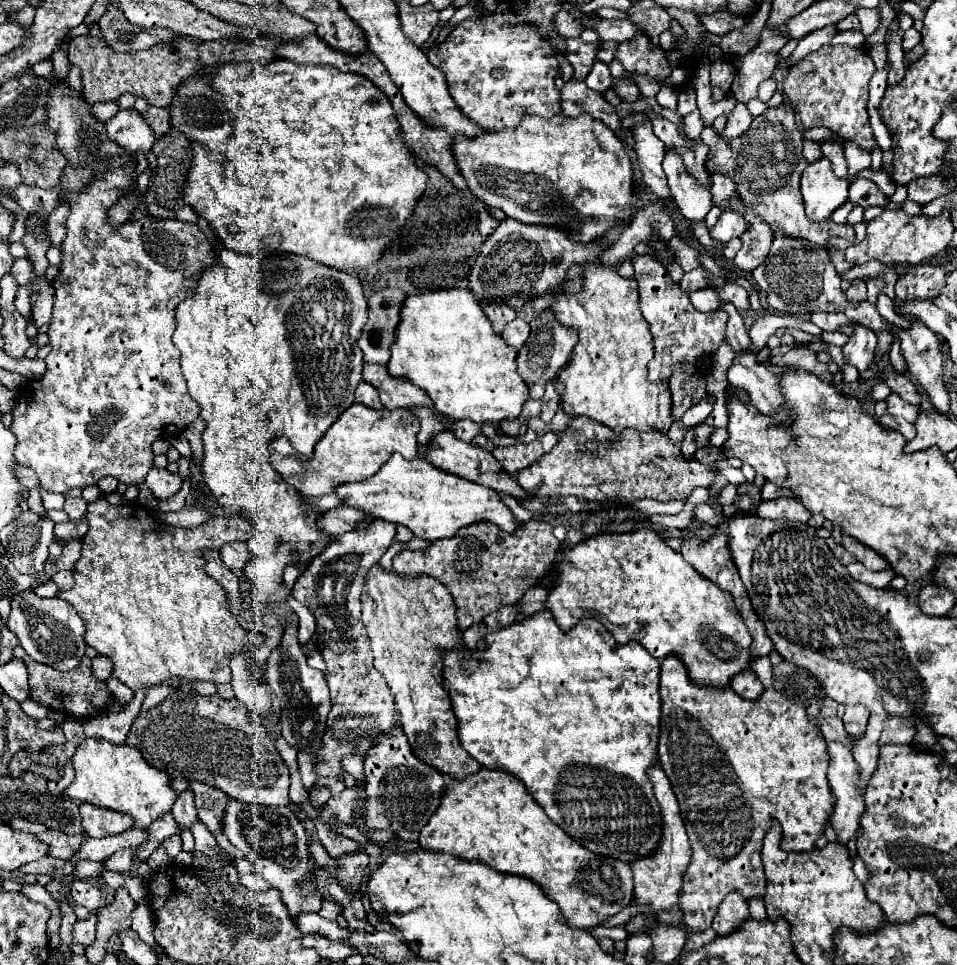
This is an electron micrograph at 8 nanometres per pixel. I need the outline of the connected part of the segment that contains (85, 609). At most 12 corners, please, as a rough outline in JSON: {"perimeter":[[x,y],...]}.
{"perimeter":[[139,502],[87,504],[63,598],[133,692],[231,682],[241,628],[203,548]]}

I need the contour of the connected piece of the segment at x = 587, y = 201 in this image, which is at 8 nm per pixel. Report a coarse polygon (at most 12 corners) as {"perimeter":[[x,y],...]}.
{"perimeter":[[587,114],[457,136],[471,192],[593,240],[637,210],[621,140]]}

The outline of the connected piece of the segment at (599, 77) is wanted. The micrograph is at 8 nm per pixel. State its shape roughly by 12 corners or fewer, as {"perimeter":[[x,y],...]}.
{"perimeter":[[595,62],[585,84],[595,92],[613,88],[609,66]]}

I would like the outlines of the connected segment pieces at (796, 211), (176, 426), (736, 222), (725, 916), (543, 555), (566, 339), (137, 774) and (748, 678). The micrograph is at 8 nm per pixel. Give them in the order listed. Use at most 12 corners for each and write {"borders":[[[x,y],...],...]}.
{"borders":[[[791,106],[709,144],[709,172],[731,176],[743,202],[785,236],[827,246],[853,238],[811,222],[799,192],[803,136]],[[71,206],[47,374],[15,460],[143,484],[199,416],[171,336],[217,262],[197,224]],[[725,210],[711,230],[725,244],[747,230],[739,212]],[[731,892],[713,920],[717,934],[731,934],[749,920],[745,900]],[[543,520],[463,528],[393,558],[447,586],[461,628],[511,606],[555,562]],[[545,308],[519,350],[531,398],[567,366],[577,344]],[[87,738],[71,758],[73,800],[129,814],[171,812],[171,778],[137,748]],[[753,670],[731,680],[731,690],[757,700],[765,688]]]}

